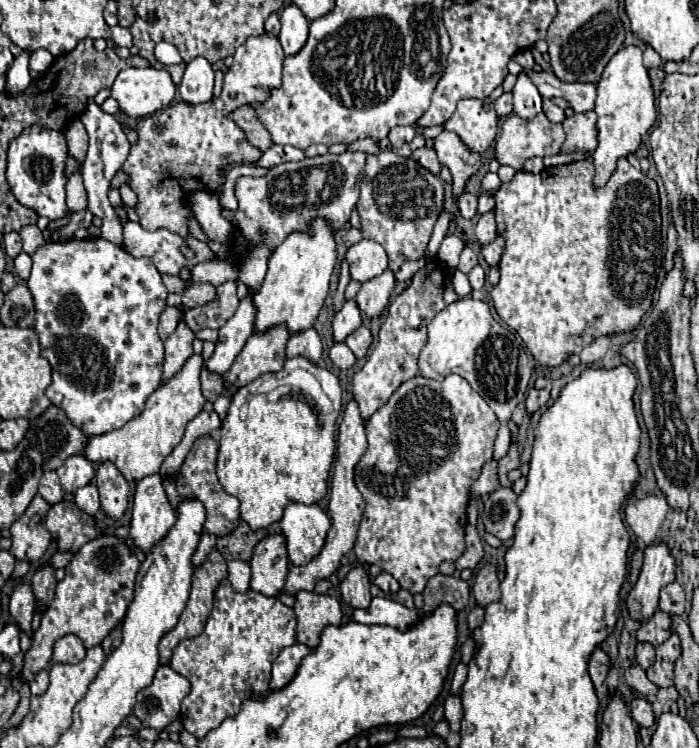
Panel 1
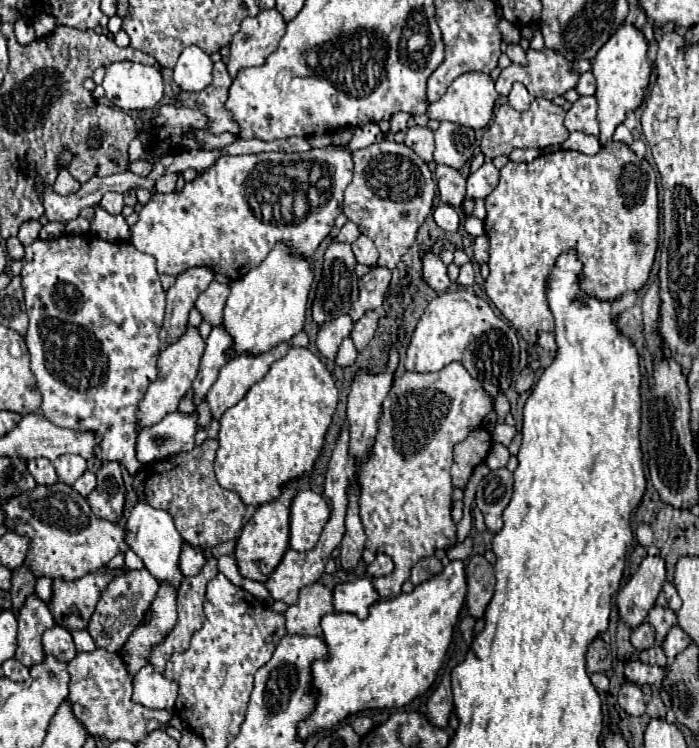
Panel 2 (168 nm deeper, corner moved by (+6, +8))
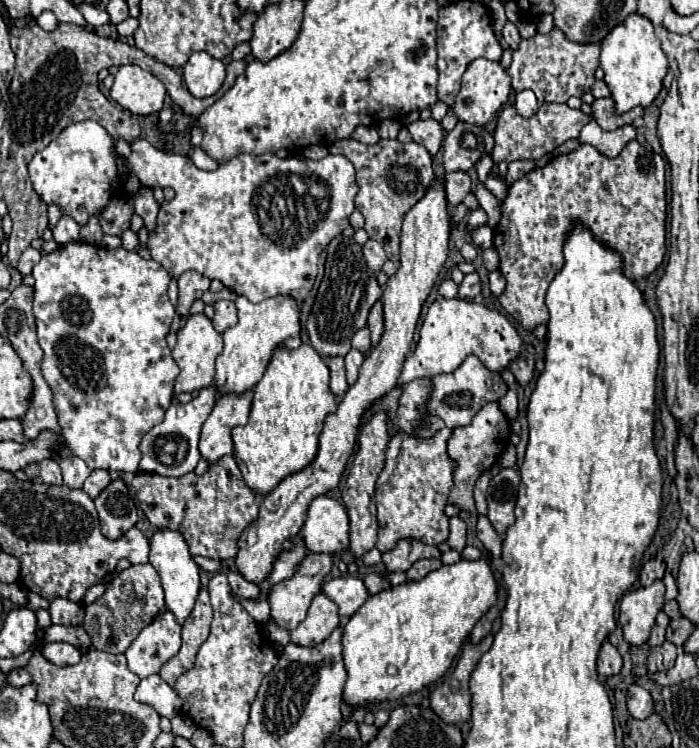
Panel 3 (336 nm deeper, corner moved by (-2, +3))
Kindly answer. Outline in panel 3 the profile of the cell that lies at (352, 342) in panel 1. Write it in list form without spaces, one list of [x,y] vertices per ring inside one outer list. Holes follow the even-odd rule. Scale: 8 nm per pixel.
[[[377,301],[369,311],[369,331],[371,331],[371,347],[375,347],[383,333],[383,303]]]

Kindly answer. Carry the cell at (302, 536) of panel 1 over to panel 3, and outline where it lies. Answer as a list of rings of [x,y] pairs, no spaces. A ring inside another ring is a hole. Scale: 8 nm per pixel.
[[[327,495],[315,497],[301,529],[311,553],[337,553],[349,547],[349,517],[345,507]]]

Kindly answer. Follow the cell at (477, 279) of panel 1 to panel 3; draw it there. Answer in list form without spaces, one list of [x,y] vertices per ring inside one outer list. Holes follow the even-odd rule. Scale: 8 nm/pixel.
[[[471,273],[471,275],[465,275],[463,283],[459,285],[459,297],[461,299],[475,299],[481,295],[481,283],[479,283],[479,275],[477,273]]]

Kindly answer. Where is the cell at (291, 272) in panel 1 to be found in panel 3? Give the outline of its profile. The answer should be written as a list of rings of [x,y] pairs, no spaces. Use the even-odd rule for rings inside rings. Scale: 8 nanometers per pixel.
[[[237,297],[235,301],[239,311],[239,323],[229,327],[223,333],[223,353],[217,357],[217,373],[215,373],[215,393],[217,397],[235,393],[243,395],[253,389],[255,383],[265,373],[265,365],[269,363],[273,349],[281,345],[287,337],[299,337],[299,303],[291,297],[271,297],[261,303],[251,303],[247,297]]]

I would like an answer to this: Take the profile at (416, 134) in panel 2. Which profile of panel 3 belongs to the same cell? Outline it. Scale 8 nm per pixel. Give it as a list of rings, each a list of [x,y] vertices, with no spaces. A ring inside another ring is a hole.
[[[419,119],[415,123],[411,123],[409,127],[409,133],[413,137],[413,141],[421,143],[427,147],[427,151],[431,155],[435,155],[443,143],[443,129],[441,129],[441,123],[437,123],[435,119]]]

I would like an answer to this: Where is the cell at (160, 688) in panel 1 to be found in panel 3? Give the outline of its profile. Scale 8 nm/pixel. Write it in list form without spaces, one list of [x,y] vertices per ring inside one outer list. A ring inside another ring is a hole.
[[[149,675],[141,679],[135,691],[135,697],[139,703],[151,705],[161,717],[167,717],[167,719],[177,717],[181,711],[181,699],[159,675]]]

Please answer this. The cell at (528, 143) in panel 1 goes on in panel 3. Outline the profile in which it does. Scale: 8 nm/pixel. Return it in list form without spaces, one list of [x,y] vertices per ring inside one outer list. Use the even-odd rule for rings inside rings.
[[[543,103],[539,107],[539,111],[525,119],[521,117],[513,105],[505,107],[501,111],[501,115],[497,117],[497,127],[495,127],[495,147],[491,151],[491,159],[495,161],[495,165],[499,161],[537,161],[541,159],[543,155],[551,153],[553,149],[557,149],[561,143],[565,143],[567,139],[577,139],[579,137],[579,131],[581,127],[589,121],[589,117],[585,113],[581,113],[579,109],[571,109],[569,105],[565,103]]]

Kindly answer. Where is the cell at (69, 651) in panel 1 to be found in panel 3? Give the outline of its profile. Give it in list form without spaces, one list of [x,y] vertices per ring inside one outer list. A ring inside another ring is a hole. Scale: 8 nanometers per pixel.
[[[49,643],[49,645],[45,645],[41,649],[41,653],[43,653],[43,657],[47,661],[51,661],[53,665],[59,665],[59,667],[63,667],[63,665],[75,665],[81,659],[79,649],[75,649],[69,643]]]

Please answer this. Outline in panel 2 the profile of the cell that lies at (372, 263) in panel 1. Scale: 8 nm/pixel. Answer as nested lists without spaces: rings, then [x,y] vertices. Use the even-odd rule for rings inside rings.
[[[361,234],[361,236],[351,244],[351,250],[353,250],[353,254],[355,254],[355,258],[357,258],[359,264],[377,266],[379,254],[377,254],[377,248],[375,248],[375,244],[373,244],[371,238],[367,238],[367,236]]]

